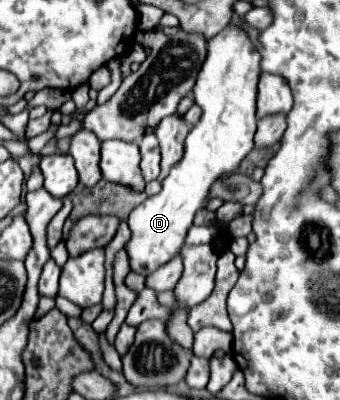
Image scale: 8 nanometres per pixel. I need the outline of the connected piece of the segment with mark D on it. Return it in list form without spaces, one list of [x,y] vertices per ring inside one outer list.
[[[238,24],[226,26],[208,40],[208,56],[194,86],[194,100],[202,108],[202,118],[186,138],[184,158],[162,180],[162,190],[136,206],[128,218],[132,236],[124,250],[128,252],[132,272],[148,276],[178,254],[196,210],[206,206],[212,182],[222,174],[236,172],[242,158],[254,148],[258,76],[260,54],[248,32]]]

